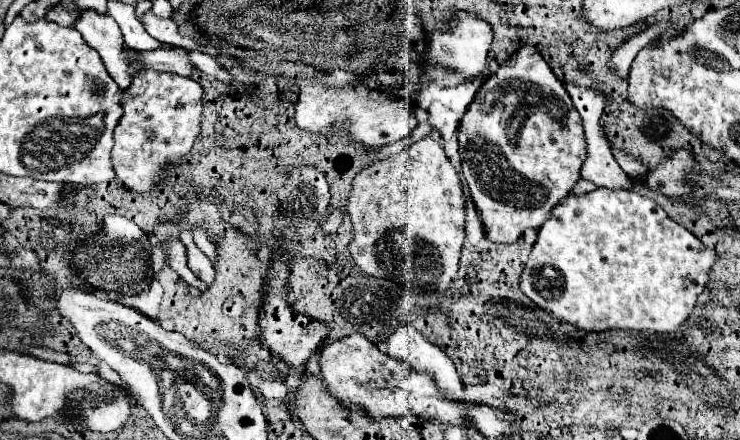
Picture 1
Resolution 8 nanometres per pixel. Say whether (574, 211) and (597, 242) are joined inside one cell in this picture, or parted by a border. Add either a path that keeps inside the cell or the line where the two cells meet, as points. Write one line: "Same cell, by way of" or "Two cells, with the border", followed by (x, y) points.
Same cell, by way of (574, 233)

